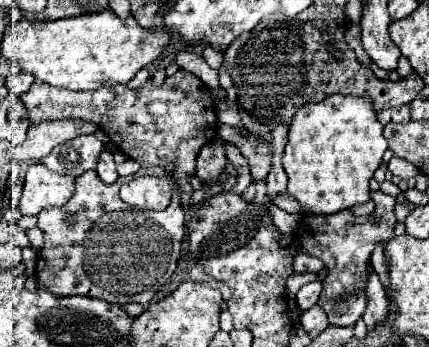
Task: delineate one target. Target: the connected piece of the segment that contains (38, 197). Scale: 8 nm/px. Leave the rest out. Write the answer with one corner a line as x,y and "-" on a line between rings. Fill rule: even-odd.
33,164
25,176
19,210
23,216
37,216
47,206
65,206
73,194
73,176
53,172
45,164

